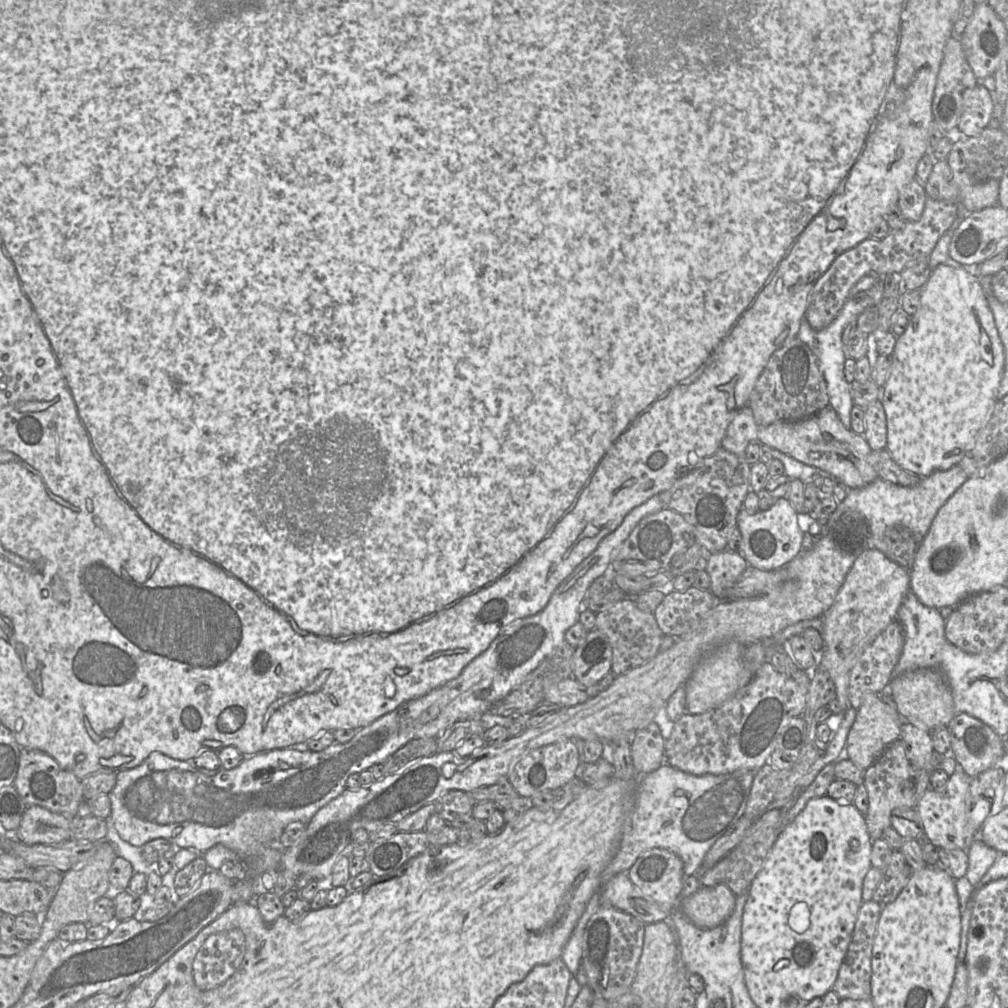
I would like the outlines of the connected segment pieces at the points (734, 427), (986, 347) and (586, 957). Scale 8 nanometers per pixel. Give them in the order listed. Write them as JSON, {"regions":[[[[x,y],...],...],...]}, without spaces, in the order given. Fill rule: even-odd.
{"regions":[[[[742,407],[730,422],[721,447],[735,454],[744,454],[747,446],[757,441],[758,428],[750,407]]],[[[940,264],[935,267],[926,284],[921,288],[920,306],[916,313],[909,319],[906,331],[897,338],[892,364],[886,380],[882,387],[881,402],[886,413],[887,420],[887,447],[894,461],[904,470],[916,474],[919,477],[928,477],[936,471],[948,470],[957,465],[970,450],[982,427],[992,415],[994,406],[998,400],[998,390],[1002,380],[1005,357],[1004,347],[999,337],[994,315],[984,295],[983,288],[979,282],[979,276],[973,270],[976,266],[954,267],[948,264]]],[[[600,906],[591,916],[584,933],[581,963],[595,995],[611,1001],[630,992],[642,954],[645,925],[633,915],[610,906]]]]}

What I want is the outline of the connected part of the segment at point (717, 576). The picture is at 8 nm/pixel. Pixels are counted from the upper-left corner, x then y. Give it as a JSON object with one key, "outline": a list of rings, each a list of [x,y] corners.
{"outline":[[[724,549],[711,554],[705,571],[710,576],[710,592],[716,600],[723,601],[725,590],[734,585],[747,566],[745,558],[734,551]]]}

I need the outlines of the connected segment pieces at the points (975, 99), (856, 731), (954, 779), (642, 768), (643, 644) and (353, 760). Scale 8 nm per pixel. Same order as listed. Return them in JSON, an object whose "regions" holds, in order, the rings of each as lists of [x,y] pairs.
{"regions":[[[[978,83],[964,95],[958,131],[961,136],[977,136],[988,127],[994,110],[994,93]]],[[[867,692],[848,733],[843,757],[848,758],[855,766],[865,771],[881,756],[887,746],[900,739],[903,721],[894,702],[893,704],[887,703],[886,695]]],[[[957,763],[954,773],[948,778],[945,786],[941,790],[933,790],[929,787],[915,808],[929,842],[938,848],[967,850],[974,840],[966,813],[966,795],[970,780],[971,777]]],[[[651,721],[635,732],[631,757],[633,766],[640,775],[653,772],[665,762],[665,740],[656,723]]],[[[624,599],[596,613],[595,628],[603,632],[612,648],[611,673],[619,676],[650,661],[659,651],[664,633],[659,628],[651,612],[638,608],[635,600]]],[[[658,494],[634,507],[621,523],[600,541],[595,550],[561,581],[542,611],[509,624],[456,678],[421,697],[403,703],[394,711],[359,729],[346,743],[334,742],[322,751],[310,751],[302,746],[262,751],[253,756],[245,756],[235,768],[220,769],[213,776],[203,774],[196,767],[194,758],[178,760],[159,751],[152,752],[136,767],[119,771],[115,786],[108,794],[111,800],[110,817],[119,836],[124,841],[139,847],[156,838],[169,840],[176,848],[173,858],[178,871],[198,856],[202,856],[208,865],[208,870],[219,870],[225,861],[242,860],[249,869],[249,876],[277,872],[280,870],[283,853],[283,848],[278,846],[278,843],[288,823],[292,821],[308,823],[318,810],[346,789],[346,780],[351,774],[359,774],[373,765],[383,764],[409,741],[437,738],[456,722],[480,720],[495,703],[504,699],[543,660],[566,644],[566,631],[578,621],[590,585],[596,578],[609,573],[615,552],[639,521],[663,508],[664,505]]]]}

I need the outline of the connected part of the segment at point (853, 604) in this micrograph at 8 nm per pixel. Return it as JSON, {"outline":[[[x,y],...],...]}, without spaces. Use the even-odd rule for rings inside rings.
{"outline":[[[866,548],[856,557],[831,607],[824,612],[823,649],[820,663],[828,670],[836,688],[842,714],[850,708],[850,672],[864,650],[896,620],[898,609],[910,591],[910,571],[888,559],[875,548]]]}

